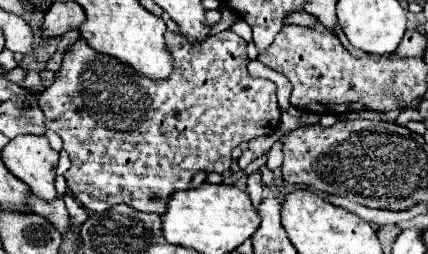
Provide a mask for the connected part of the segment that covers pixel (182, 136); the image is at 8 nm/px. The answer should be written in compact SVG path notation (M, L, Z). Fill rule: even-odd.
M166 31L166 47L174 59L172 79L152 85L150 79L130 65L110 55L94 51L82 37L64 51L62 67L54 83L38 95L38 105L46 115L46 129L52 129L64 141L72 167L64 179L72 195L94 213L104 213L116 203L126 203L142 213L162 215L168 199L176 191L190 187L196 171L224 173L232 165L232 149L242 141L270 135L280 123L276 85L268 79L250 77L246 71L246 41L232 31L216 33L200 45L190 45L180 33Z

